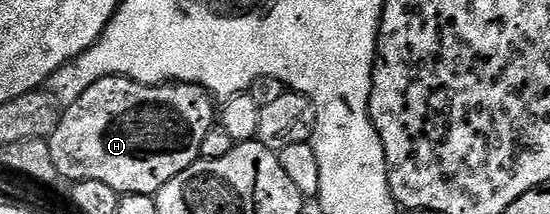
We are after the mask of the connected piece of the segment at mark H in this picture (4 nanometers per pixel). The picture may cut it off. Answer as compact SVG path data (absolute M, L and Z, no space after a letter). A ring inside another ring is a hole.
M129 77L98 79L98 83L86 87L86 91L82 91L82 95L78 95L75 103L67 106L61 112L58 127L52 132L51 137L47 138L50 155L54 158L54 167L58 167L61 178L65 182L68 180L68 183L98 179L100 183L106 183L108 187L114 187L114 191L121 195L138 193L147 197L153 196L159 189L166 187L166 183L170 183L170 179L174 179L174 175L186 171L194 162L201 160L202 142L205 141L206 135L218 121L217 106L214 107L212 104L214 104L214 98L207 89L203 89L201 85L191 85L185 81L169 81L162 85L147 85L146 83L138 83Z

